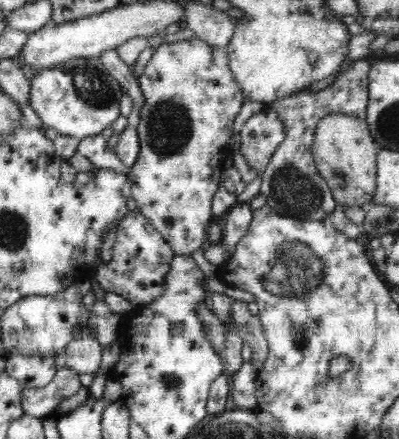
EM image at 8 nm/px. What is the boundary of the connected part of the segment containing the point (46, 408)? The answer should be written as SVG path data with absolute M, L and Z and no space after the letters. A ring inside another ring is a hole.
M63 366L57 370L53 381L42 388L27 388L21 390L21 404L24 414L39 419L45 417L57 417L56 408L60 403L75 395L81 389L79 374Z

